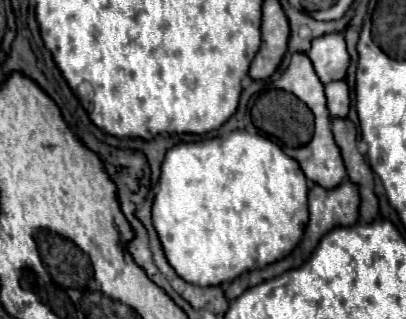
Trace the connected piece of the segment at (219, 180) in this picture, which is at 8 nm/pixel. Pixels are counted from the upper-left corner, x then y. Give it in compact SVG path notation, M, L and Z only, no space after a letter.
M232 132L226 138L178 144L166 152L152 204L152 222L170 266L182 280L196 286L220 286L244 272L266 268L294 250L308 224L306 194L306 176L298 162L288 158L276 142L258 134Z

